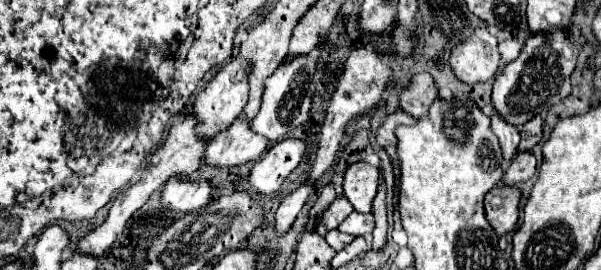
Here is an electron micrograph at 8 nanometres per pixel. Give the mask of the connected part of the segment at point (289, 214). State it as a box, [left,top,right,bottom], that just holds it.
[276,186,312,234]

